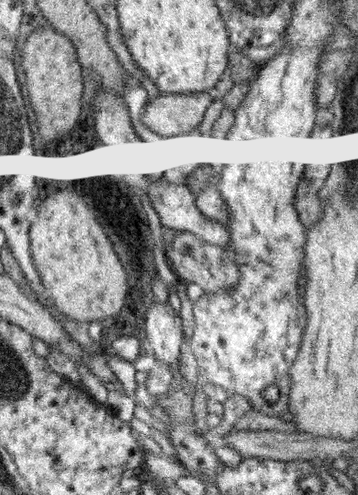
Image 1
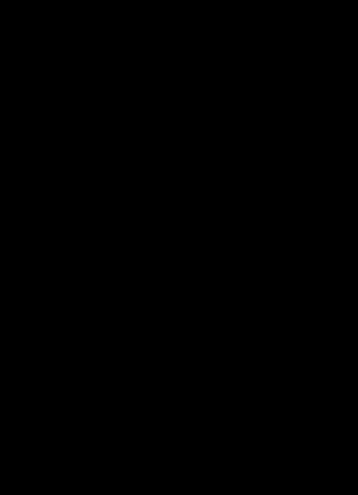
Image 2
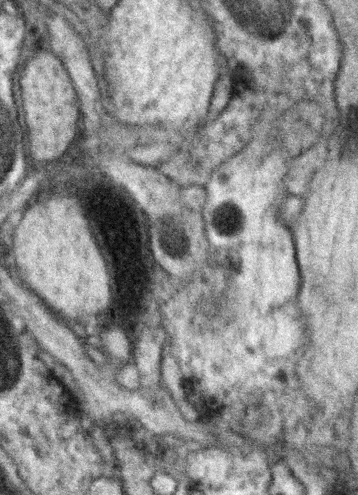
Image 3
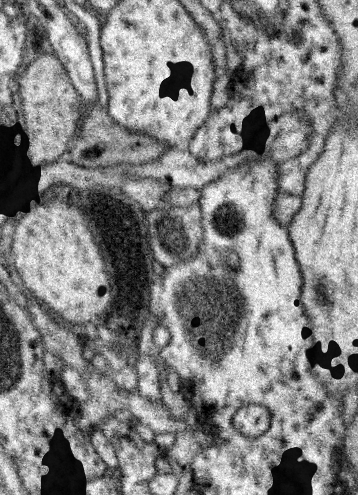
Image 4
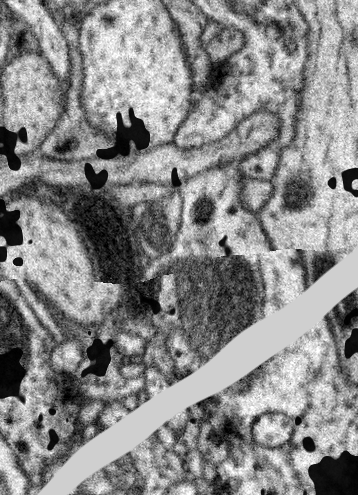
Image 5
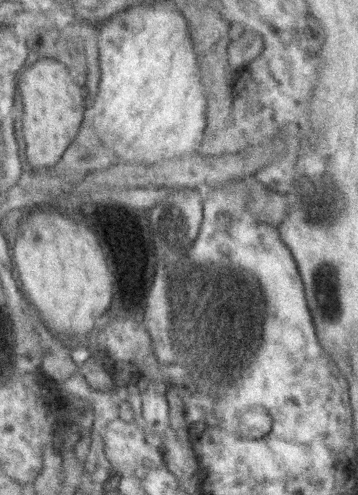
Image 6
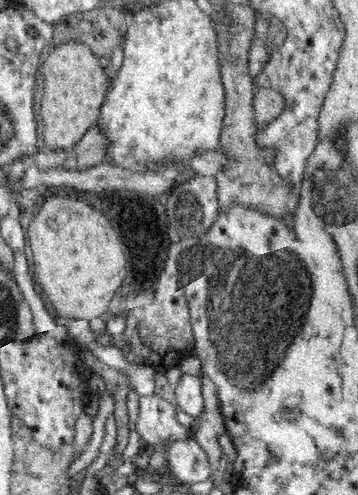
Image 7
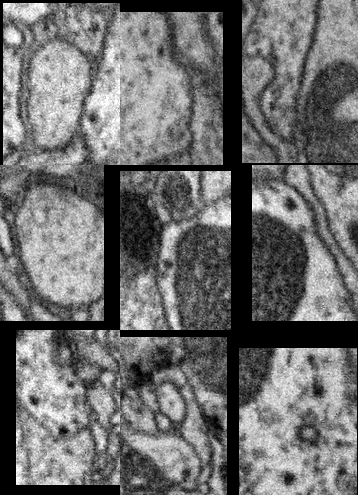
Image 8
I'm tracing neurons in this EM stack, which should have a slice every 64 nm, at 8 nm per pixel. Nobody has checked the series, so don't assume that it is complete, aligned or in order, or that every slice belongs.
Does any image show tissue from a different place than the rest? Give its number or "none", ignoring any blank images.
none

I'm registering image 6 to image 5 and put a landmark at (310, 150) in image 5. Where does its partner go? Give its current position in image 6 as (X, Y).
(332, 161)

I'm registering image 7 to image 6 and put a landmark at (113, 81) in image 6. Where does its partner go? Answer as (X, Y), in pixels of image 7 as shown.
(135, 65)

